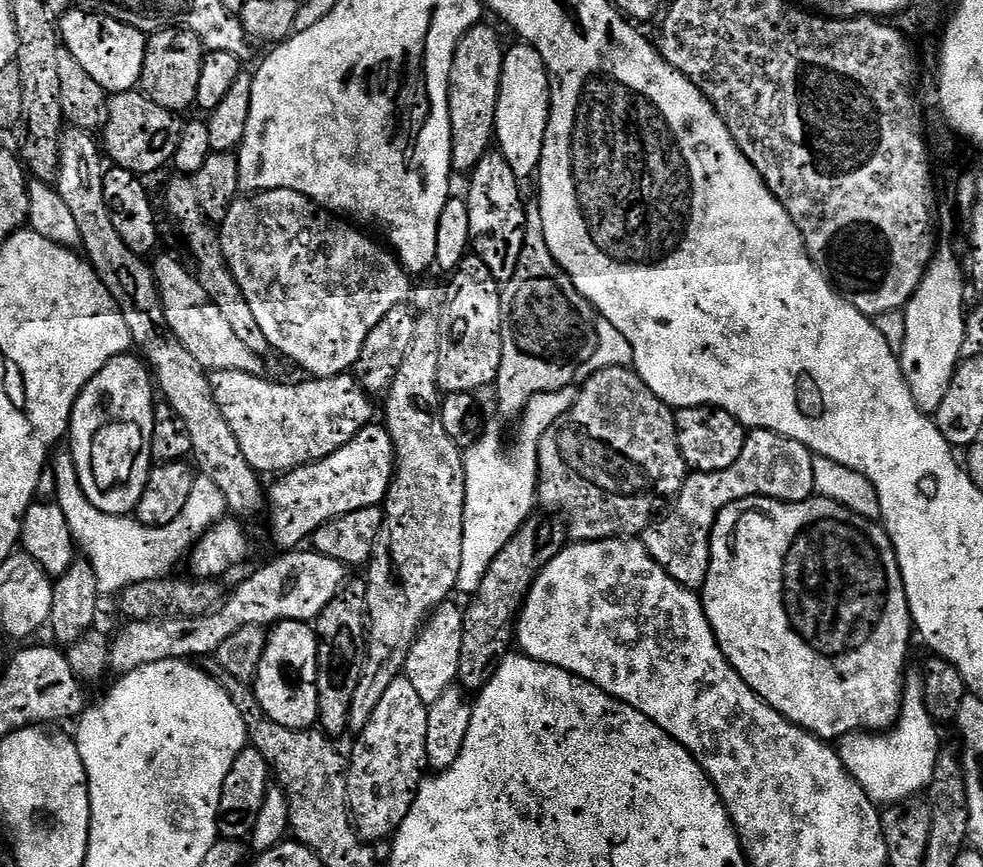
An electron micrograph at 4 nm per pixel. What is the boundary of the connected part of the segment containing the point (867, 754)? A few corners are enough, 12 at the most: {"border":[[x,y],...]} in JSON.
{"border":[[907,677],[895,725],[841,736],[840,761],[877,806],[923,793],[942,747]]}

